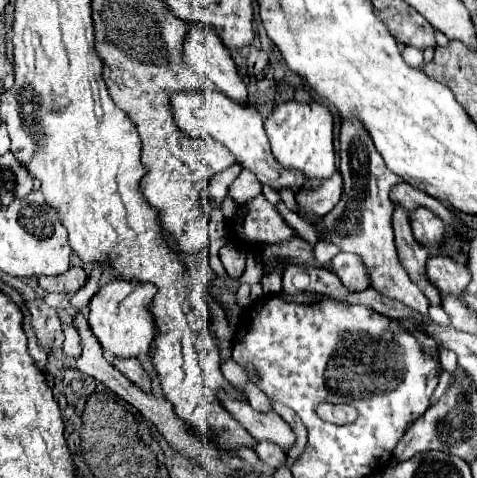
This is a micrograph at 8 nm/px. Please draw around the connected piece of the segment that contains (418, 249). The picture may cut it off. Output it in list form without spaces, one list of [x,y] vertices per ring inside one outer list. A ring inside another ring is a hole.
[[[395,205],[392,215],[392,226],[395,236],[395,244],[398,256],[406,272],[410,274],[410,280],[424,292],[428,302],[432,306],[440,306],[440,292],[438,288],[428,280],[426,276],[426,260],[428,260],[428,250],[422,246],[416,246],[408,211],[400,205]]]

